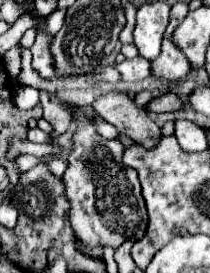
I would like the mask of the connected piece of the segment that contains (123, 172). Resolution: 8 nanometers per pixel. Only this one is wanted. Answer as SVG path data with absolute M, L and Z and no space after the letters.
M83 121L77 129L77 133L73 135L73 151L69 155L69 167L63 173L61 181L65 185L65 197L71 203L71 227L77 239L83 239L83 243L87 247L121 247L125 241L139 241L145 237L147 231L147 209L145 209L145 201L141 195L141 187L139 187L139 179L137 173L127 167L121 161L123 155L123 145L117 141L107 141L103 137L99 137L91 125L91 121Z

